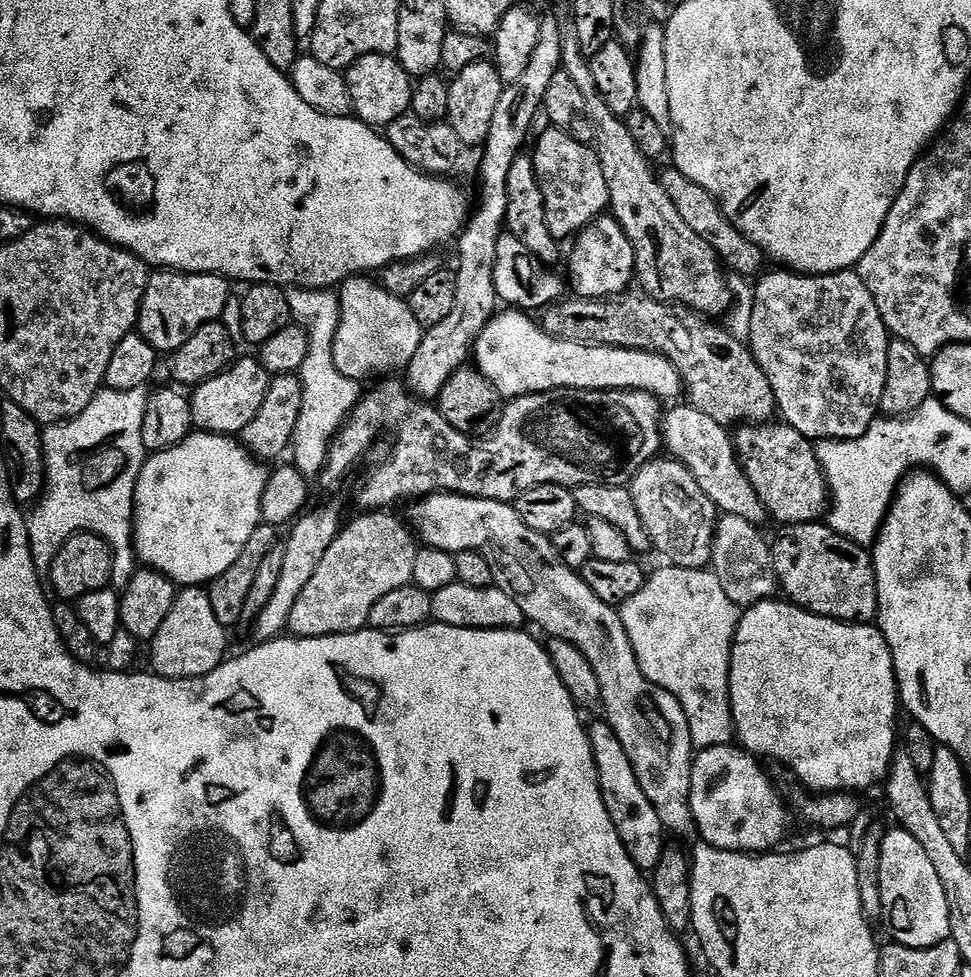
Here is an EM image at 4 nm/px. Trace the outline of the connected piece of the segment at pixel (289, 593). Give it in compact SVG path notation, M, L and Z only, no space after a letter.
M324 504L321 508L314 508L305 511L291 525L292 533L283 541L286 546L286 555L282 561L282 575L278 577L278 586L274 589L270 602L266 602L262 614L258 614L258 618L254 622L257 641L267 642L285 635L290 622L290 610L294 610L294 602L298 602L298 594L302 594L302 590L306 590L306 585L310 583L314 570L318 570L318 562L322 562L326 550L330 550L330 542L334 542L334 538L341 530L342 519L340 520L338 505Z

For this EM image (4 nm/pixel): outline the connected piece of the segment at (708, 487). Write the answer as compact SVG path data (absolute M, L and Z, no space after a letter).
M691 406L684 408L672 408L662 416L662 444L668 448L673 457L687 466L690 474L702 486L704 493L712 499L713 504L723 515L746 518L746 522L760 526L763 520L769 519L768 512L764 509L763 502L758 498L754 486L744 473L744 467L740 465L740 457L736 455L734 436L725 425L714 422L702 410Z

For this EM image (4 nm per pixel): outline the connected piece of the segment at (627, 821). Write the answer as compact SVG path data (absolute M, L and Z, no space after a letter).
M589 723L587 729L604 805L618 830L618 838L624 843L624 849L627 850L629 858L641 872L651 873L658 866L665 850L666 825L658 818L658 810L650 802L650 798L646 798L642 786L638 786L634 766L630 758L626 758L626 750L622 750L622 742L618 742L618 734L614 734L614 730L608 723L599 723Z

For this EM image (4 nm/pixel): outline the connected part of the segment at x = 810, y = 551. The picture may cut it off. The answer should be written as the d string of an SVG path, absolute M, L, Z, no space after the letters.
M827 523L794 524L783 529L776 544L771 545L772 565L783 595L791 603L825 616L831 620L843 620L845 624L872 624L878 616L878 594L876 593L876 567L872 565L872 553L863 544L855 544L845 536L839 536Z

